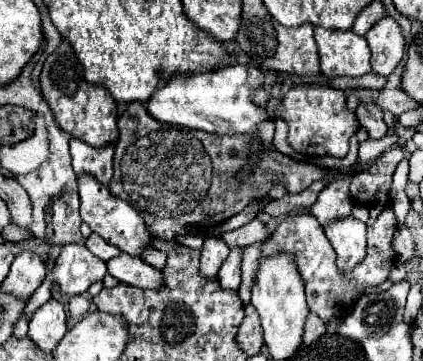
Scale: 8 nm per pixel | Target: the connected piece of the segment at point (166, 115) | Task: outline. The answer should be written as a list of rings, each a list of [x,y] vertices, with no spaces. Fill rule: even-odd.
[[[233,63],[209,73],[175,77],[165,87],[155,91],[145,107],[149,107],[151,117],[161,123],[201,129],[217,135],[251,135],[261,141],[257,125],[267,121],[269,113],[253,103],[253,93],[263,87],[263,81],[265,77],[257,67]]]

